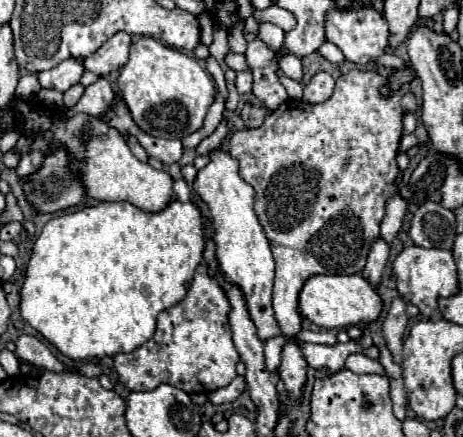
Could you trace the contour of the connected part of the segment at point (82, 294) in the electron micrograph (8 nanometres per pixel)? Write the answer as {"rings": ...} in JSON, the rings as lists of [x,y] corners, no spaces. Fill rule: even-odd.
{"rings":[[[174,199],[160,213],[146,213],[146,211],[134,207],[132,203],[118,201],[118,203],[100,203],[100,205],[86,207],[82,211],[70,213],[70,215],[56,217],[56,219],[52,219],[52,221],[48,221],[44,225],[42,233],[34,241],[32,255],[30,255],[30,261],[28,261],[28,267],[26,267],[26,279],[24,279],[24,285],[22,285],[22,291],[20,291],[22,319],[30,327],[34,327],[40,335],[44,335],[44,339],[48,339],[62,355],[66,355],[66,357],[70,357],[74,361],[86,361],[86,359],[104,357],[104,355],[112,357],[112,355],[118,355],[120,349],[124,353],[130,353],[130,351],[146,345],[152,339],[154,329],[156,329],[158,313],[172,307],[172,305],[176,305],[176,303],[180,303],[184,299],[184,295],[186,295],[186,291],[190,287],[192,275],[194,275],[196,267],[202,261],[202,251],[204,251],[204,231],[202,231],[200,209],[194,203],[180,203],[178,199]]]}

